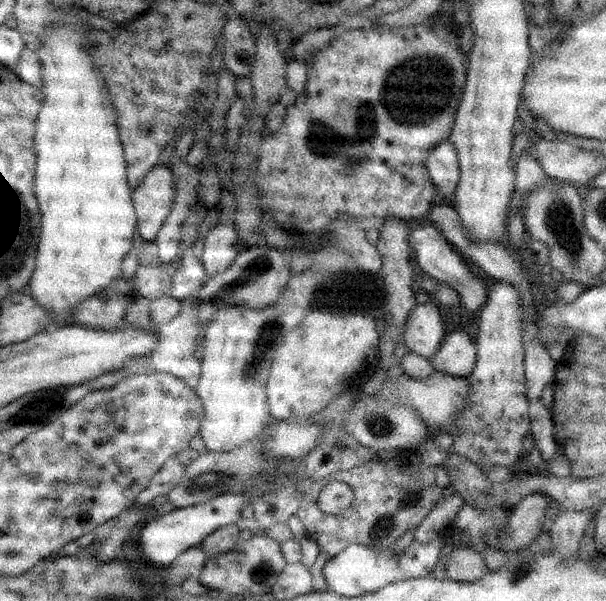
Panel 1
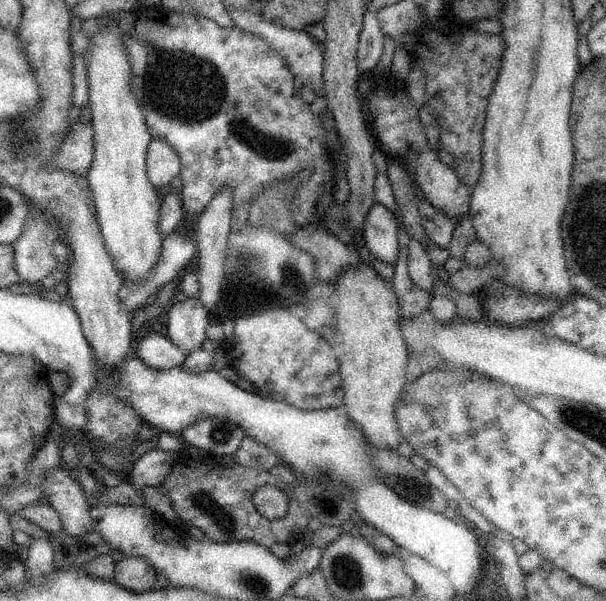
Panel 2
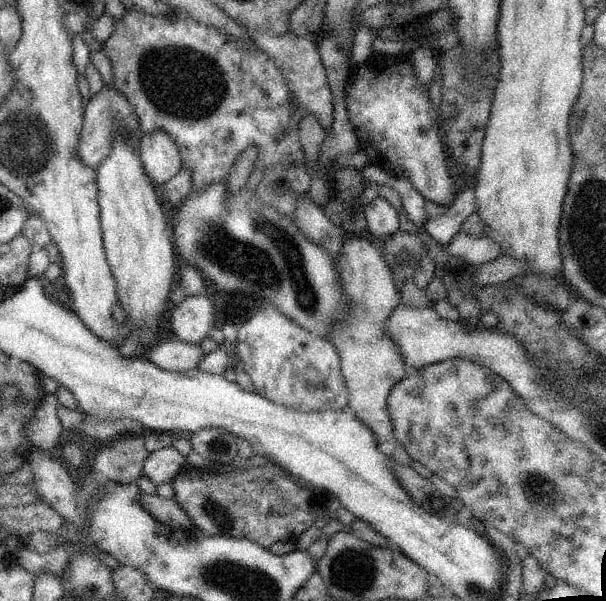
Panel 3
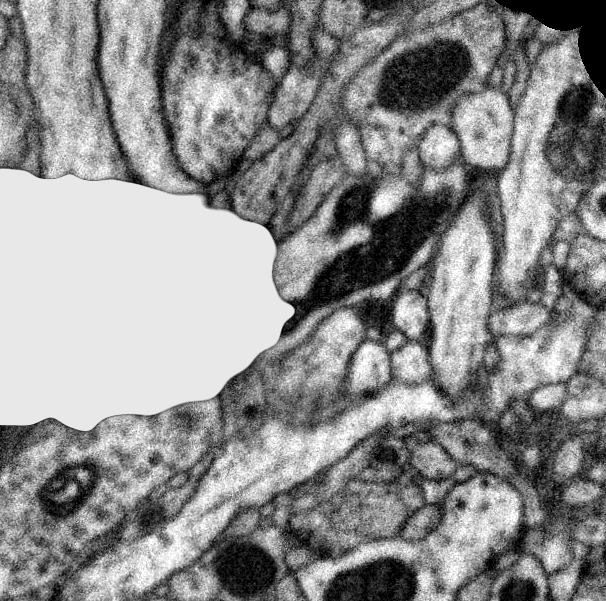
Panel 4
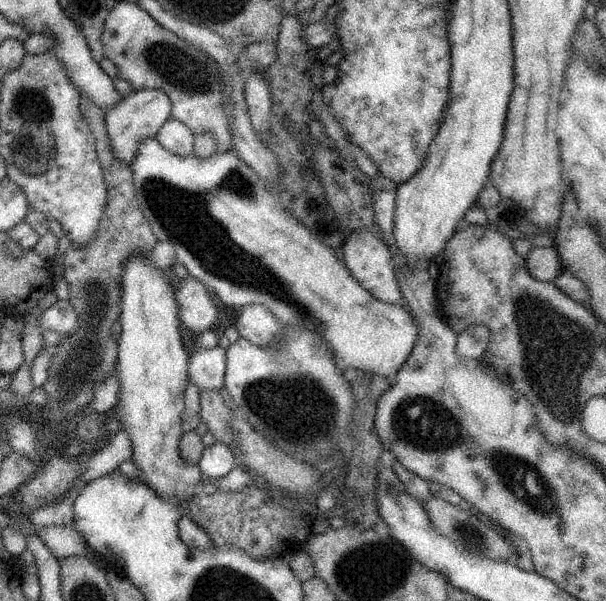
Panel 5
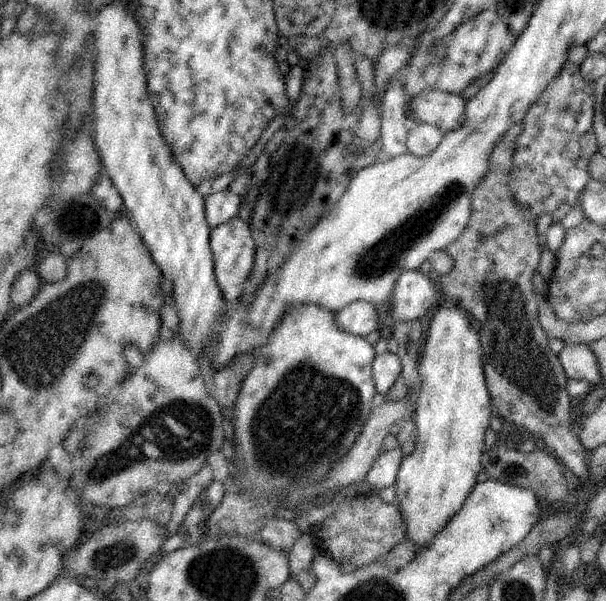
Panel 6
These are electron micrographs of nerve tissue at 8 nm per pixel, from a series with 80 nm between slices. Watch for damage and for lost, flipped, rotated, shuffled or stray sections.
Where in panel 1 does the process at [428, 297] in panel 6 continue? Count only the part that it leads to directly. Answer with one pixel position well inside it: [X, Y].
[424, 333]

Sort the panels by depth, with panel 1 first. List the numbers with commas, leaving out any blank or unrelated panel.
1, 2, 3, 4, 5, 6

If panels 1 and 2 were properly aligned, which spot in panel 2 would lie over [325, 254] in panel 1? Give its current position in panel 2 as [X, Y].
[280, 254]

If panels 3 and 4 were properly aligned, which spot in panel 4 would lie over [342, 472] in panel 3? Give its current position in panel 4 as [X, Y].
[263, 472]

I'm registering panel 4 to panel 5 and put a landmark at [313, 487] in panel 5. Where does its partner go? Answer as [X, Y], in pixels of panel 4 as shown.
[292, 487]

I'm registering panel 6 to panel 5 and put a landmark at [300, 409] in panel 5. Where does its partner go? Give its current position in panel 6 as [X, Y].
[305, 409]

